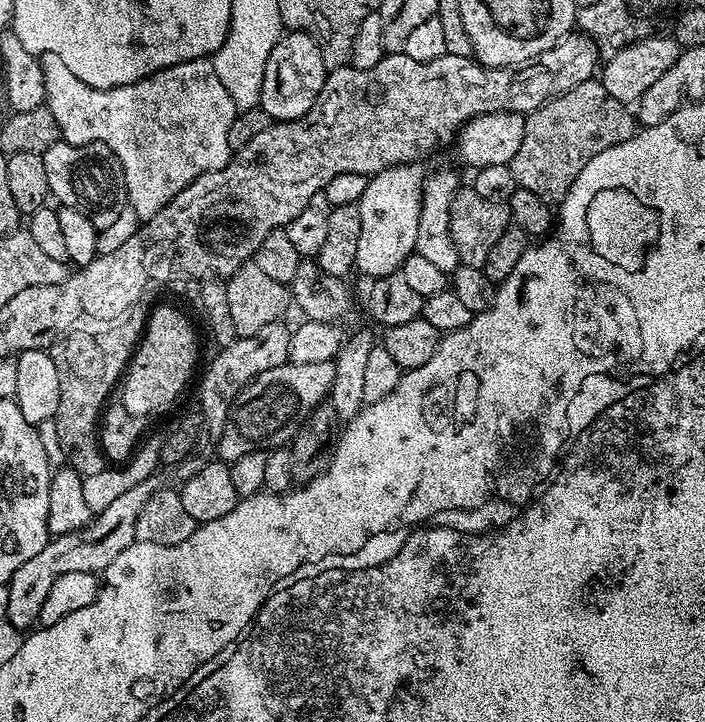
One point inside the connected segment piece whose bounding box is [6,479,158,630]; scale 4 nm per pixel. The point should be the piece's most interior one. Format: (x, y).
(91, 549)

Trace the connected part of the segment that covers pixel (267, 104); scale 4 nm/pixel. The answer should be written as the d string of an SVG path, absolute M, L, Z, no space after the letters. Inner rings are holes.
M289 31L280 37L274 50L270 50L270 58L266 62L262 78L259 107L276 122L302 118L314 106L328 74L329 69L324 66L322 50L314 42L314 38L305 32Z

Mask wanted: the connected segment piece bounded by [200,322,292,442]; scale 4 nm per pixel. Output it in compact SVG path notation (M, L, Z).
M277 322L270 326L262 326L258 334L241 336L230 346L217 351L217 356L209 362L208 369L200 380L200 408L204 411L204 424L208 427L208 436L212 442L219 441L233 398L251 380L258 378L258 374L274 370L274 366L289 363L291 336L289 326L287 328L284 322Z

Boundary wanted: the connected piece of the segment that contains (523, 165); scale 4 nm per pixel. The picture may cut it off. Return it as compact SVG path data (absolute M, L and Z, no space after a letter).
M601 79L582 82L524 116L522 146L510 157L514 182L548 204L559 205L590 158L632 137L637 128L633 111L614 98Z

